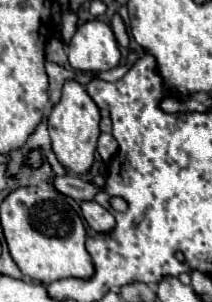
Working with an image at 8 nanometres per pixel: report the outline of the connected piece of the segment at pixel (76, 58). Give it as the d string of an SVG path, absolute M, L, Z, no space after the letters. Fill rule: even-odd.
M99 19L77 27L67 45L69 63L79 71L109 71L119 65L121 53L111 27Z

